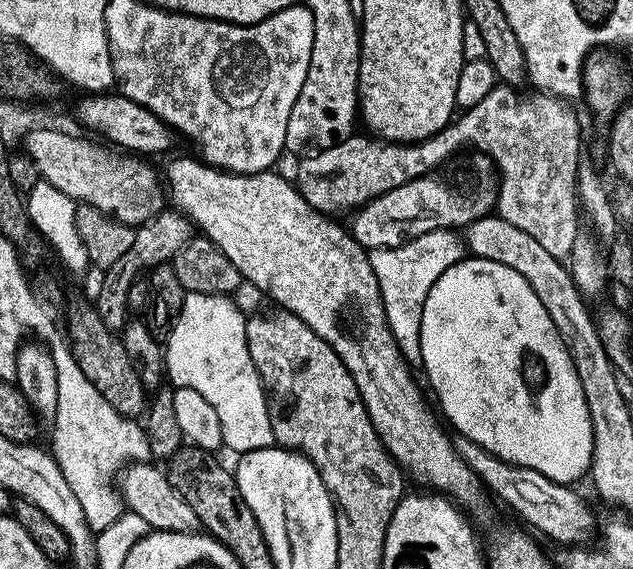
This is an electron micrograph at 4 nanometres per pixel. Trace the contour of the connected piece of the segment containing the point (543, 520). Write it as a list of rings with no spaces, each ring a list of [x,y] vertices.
[[[459,436],[456,448],[464,459],[464,463],[468,463],[468,467],[472,467],[474,474],[482,480],[483,486],[491,494],[494,492],[516,516],[523,517],[527,521],[525,524],[535,534],[543,533],[544,536],[551,537],[554,541],[562,542],[560,543],[562,545],[574,547],[580,547],[589,542],[586,540],[594,533],[594,515],[582,502],[581,495],[574,493],[578,491],[571,486],[556,483],[552,479],[540,475],[540,471],[532,471],[528,467],[501,461],[484,447],[472,443],[472,439],[467,437]]]

